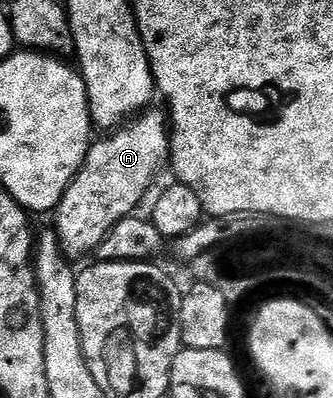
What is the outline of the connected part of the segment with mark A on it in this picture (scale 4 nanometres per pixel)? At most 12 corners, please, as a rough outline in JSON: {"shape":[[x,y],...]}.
{"shape":[[152,105],[92,142],[53,212],[71,257],[136,214],[169,159]]}

